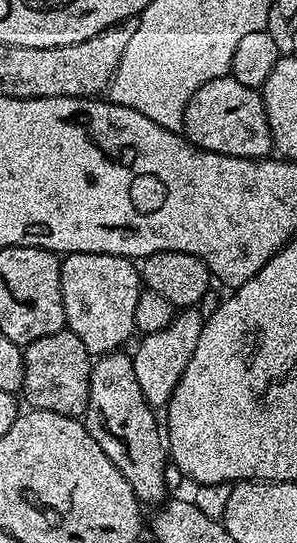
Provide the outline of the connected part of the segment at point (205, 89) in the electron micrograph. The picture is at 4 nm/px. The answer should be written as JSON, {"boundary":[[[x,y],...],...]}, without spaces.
{"boundary":[[[231,74],[208,81],[192,93],[184,109],[181,134],[205,151],[221,155],[259,160],[274,151],[261,94],[248,85],[240,85]]]}

